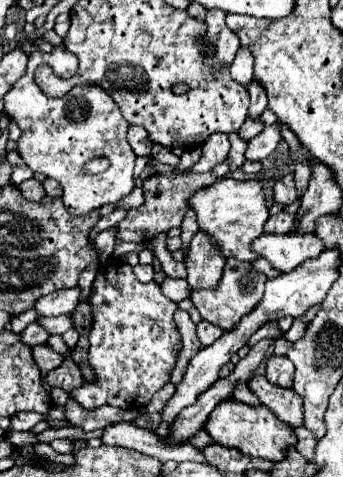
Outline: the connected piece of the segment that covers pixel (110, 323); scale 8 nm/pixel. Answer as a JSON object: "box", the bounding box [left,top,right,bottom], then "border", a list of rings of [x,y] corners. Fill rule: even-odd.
{"box":[70,228,182,410],"border":[[[118,228],[102,230],[94,238],[94,248],[100,254],[100,270],[92,282],[92,328],[88,334],[88,362],[94,370],[94,380],[84,380],[84,384],[70,394],[88,410],[104,404],[128,410],[148,406],[152,396],[170,382],[182,348],[180,330],[172,320],[179,309],[177,304],[160,292],[156,282],[142,284],[130,264],[112,258],[116,242]]]}

